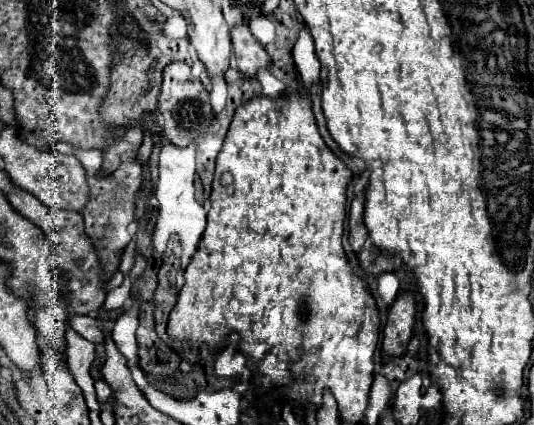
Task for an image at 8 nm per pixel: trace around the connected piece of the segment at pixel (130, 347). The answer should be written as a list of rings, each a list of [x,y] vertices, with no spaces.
[[[133,300],[133,306],[119,316],[119,320],[115,322],[115,328],[111,332],[111,338],[115,340],[115,346],[119,348],[119,352],[127,358],[127,364],[129,368],[137,364],[137,340],[135,340],[135,330],[139,326],[139,320],[137,320],[137,308],[139,308],[139,302]]]

